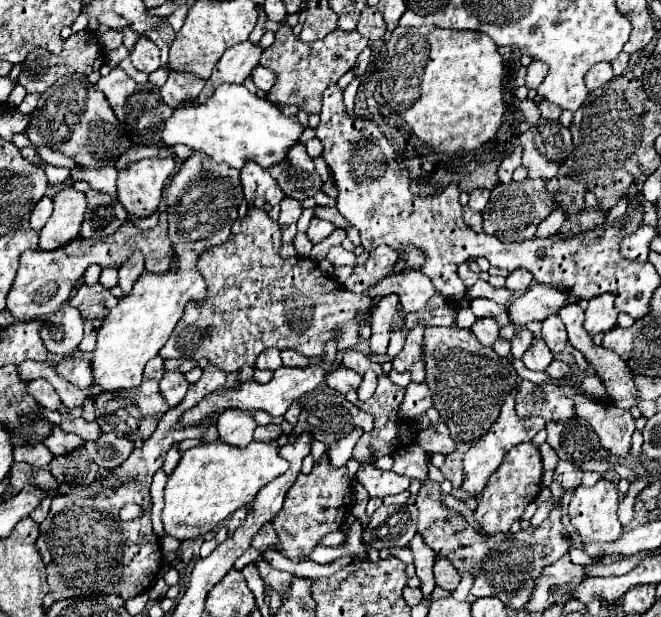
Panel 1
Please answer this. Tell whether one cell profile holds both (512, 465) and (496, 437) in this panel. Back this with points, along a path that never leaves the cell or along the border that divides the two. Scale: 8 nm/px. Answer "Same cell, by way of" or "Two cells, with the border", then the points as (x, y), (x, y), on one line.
Two cells, with the border (477, 496), (482, 494), (488, 479), (502, 464), (506, 453), (514, 445), (532, 441)

